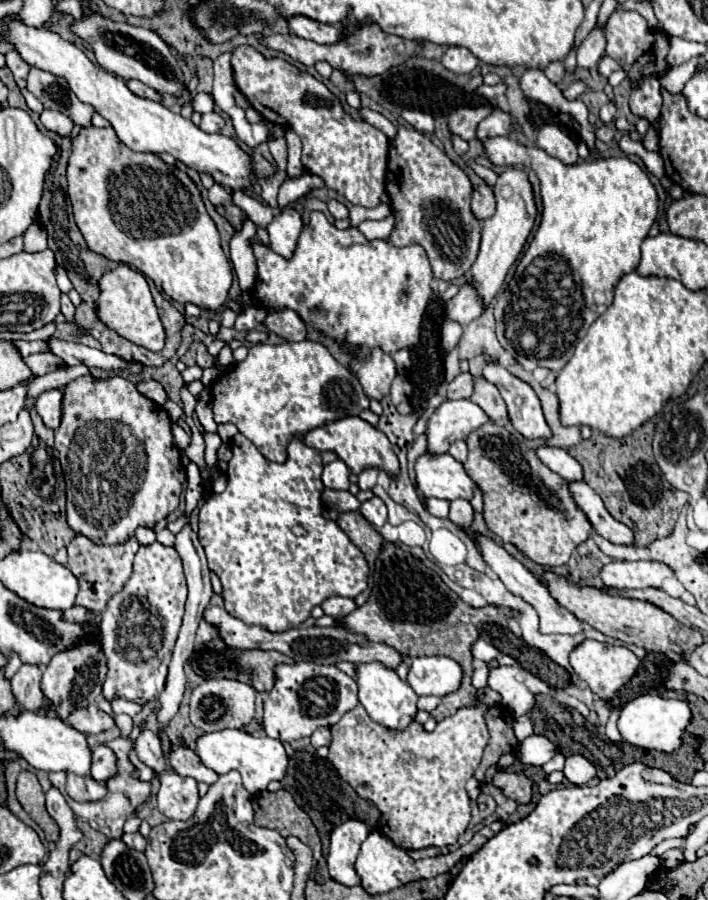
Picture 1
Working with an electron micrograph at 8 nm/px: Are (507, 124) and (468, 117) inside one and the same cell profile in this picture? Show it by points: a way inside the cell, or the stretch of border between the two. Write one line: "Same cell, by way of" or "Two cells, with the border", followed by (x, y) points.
Two cells, with the border (477, 137), (477, 129), (480, 125), (480, 122), (482, 122), (482, 120), (485, 120), (496, 108)

